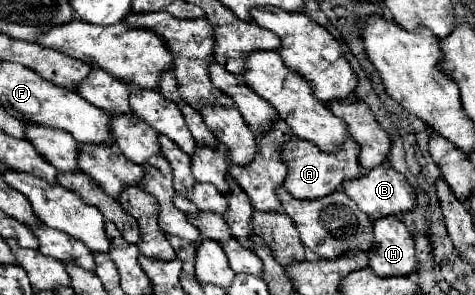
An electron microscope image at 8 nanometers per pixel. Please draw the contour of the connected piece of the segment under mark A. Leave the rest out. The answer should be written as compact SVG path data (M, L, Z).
M291 139L281 147L281 159L287 163L287 177L283 187L297 199L319 199L325 197L333 191L341 191L341 183L345 179L355 179L363 173L359 165L359 145L353 139L347 139L335 153L323 153L319 151L313 143L301 141L301 139Z

